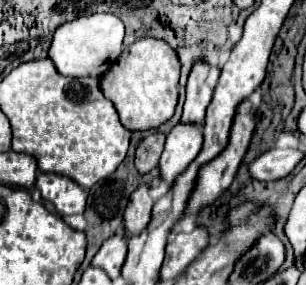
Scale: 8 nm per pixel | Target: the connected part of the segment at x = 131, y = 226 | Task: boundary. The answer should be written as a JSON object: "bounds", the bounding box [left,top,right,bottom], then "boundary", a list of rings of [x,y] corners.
{"bounds":[124,185,154,235],"boundary":[[[140,185],[128,201],[126,213],[124,213],[124,229],[126,235],[134,235],[146,229],[150,215],[152,215],[152,207],[154,207],[154,199],[150,197],[150,187],[148,185]]]}

